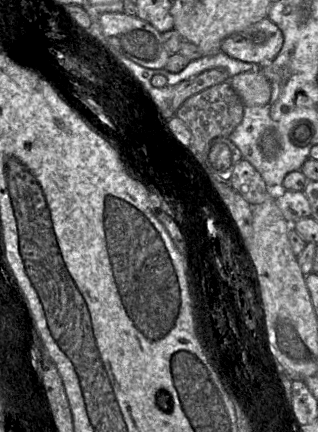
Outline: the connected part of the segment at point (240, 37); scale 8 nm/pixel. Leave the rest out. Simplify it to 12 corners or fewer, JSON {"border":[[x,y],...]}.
{"border":[[265,17],[224,39],[220,50],[267,65],[278,55],[281,30]]}

